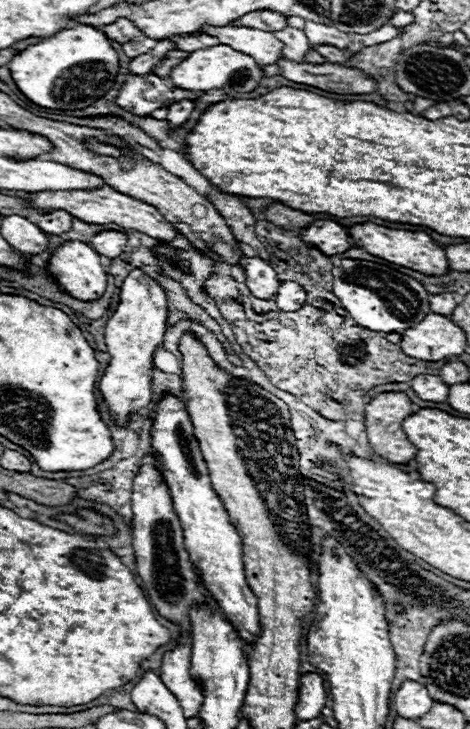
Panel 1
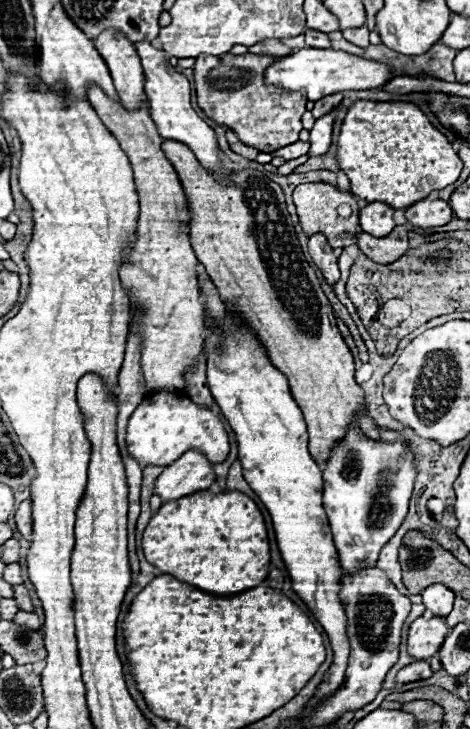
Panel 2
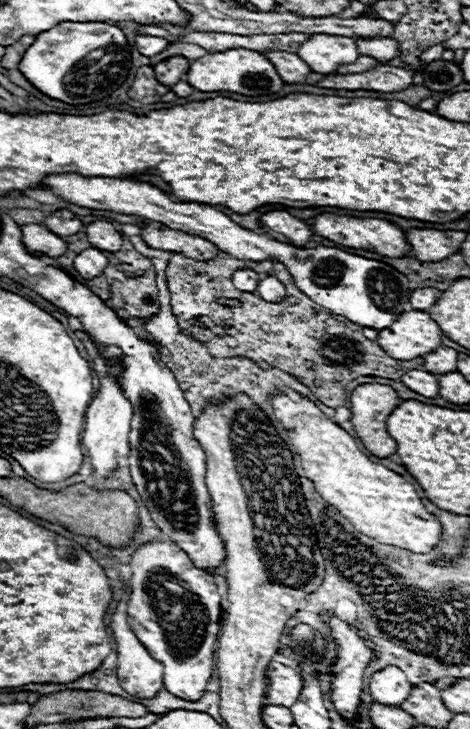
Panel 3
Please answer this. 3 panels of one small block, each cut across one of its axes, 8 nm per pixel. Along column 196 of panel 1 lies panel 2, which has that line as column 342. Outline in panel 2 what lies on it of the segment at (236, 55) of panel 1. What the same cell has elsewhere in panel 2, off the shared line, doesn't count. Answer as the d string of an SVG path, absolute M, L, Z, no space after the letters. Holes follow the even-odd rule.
M302 48L296 50L290 56L278 58L268 70L266 70L266 84L274 84L288 90L306 90L308 100L316 102L328 94L344 92L344 90L374 90L384 88L388 80L392 80L392 68L384 62L366 60L354 54L348 54L344 50L332 50L332 48Z

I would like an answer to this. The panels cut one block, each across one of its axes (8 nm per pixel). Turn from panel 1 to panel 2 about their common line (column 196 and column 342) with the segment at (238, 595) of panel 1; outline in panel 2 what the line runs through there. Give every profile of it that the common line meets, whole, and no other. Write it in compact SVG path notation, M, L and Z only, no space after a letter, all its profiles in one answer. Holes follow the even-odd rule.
M356 426L348 428L348 436L336 444L324 468L324 508L344 572L376 566L382 546L408 512L416 478L414 456L396 432L380 428L380 434L382 442L372 442Z

